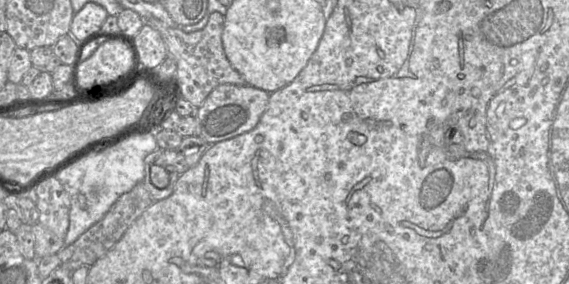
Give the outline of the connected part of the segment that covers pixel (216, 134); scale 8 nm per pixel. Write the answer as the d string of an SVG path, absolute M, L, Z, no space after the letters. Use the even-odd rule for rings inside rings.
M221 84L215 87L197 108L196 135L206 142L215 143L232 139L254 129L267 108L270 93L250 85Z

